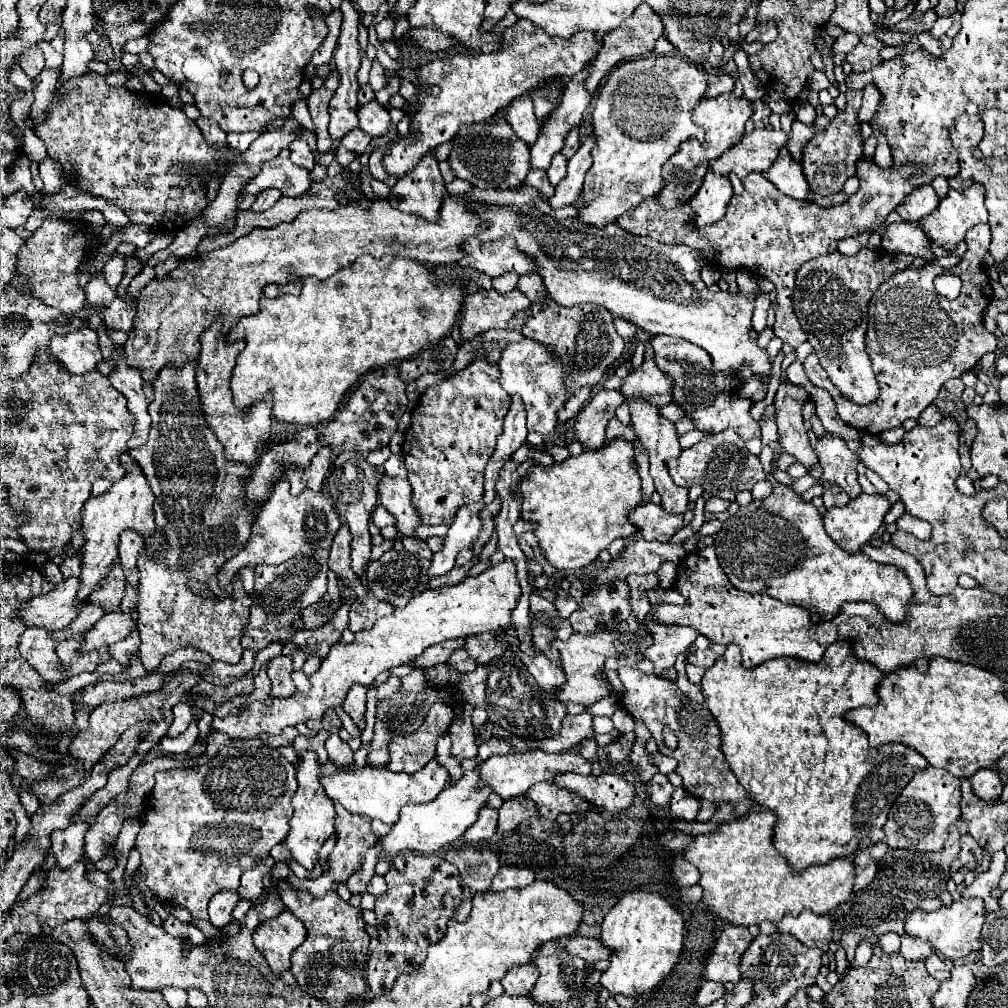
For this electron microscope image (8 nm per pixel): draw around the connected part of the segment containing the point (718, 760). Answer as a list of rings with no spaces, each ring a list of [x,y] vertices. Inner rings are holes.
[[[619,667],[617,673],[625,687],[623,707],[633,717],[641,719],[649,727],[649,731],[651,731],[653,739],[657,741],[659,751],[663,755],[675,757],[679,761],[675,771],[683,777],[683,787],[687,793],[691,793],[693,797],[699,797],[703,801],[717,803],[717,805],[721,805],[721,803],[737,805],[749,797],[747,791],[739,785],[735,773],[729,769],[729,763],[721,751],[719,723],[705,705],[695,703],[693,699],[683,695],[673,681],[661,679],[657,675],[643,673],[643,671],[631,669],[631,667]],[[663,725],[669,725],[677,735],[679,747],[673,753],[663,745],[663,737],[661,737]]]

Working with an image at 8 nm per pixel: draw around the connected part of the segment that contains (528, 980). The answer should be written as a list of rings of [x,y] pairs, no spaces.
[[[533,963],[513,965],[507,971],[507,975],[501,979],[501,983],[505,987],[505,993],[509,993],[509,995],[523,995],[523,993],[529,993],[533,989],[537,977],[539,977],[539,969]]]

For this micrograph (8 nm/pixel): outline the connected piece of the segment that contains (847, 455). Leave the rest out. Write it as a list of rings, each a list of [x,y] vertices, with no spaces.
[[[825,435],[825,439],[821,439],[817,443],[817,457],[819,457],[819,465],[823,467],[823,475],[819,477],[819,481],[827,481],[827,483],[835,483],[837,487],[841,487],[851,499],[861,495],[861,485],[857,483],[857,455],[845,445],[843,439],[835,437],[835,435]]]

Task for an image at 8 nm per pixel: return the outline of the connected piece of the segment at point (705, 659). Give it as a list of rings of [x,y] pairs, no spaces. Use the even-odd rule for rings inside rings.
[[[711,649],[695,651],[695,653],[691,653],[691,655],[689,655],[689,663],[699,665],[699,667],[703,667],[703,669],[709,669],[717,659],[719,659],[719,655],[717,655],[715,651],[711,651]]]

